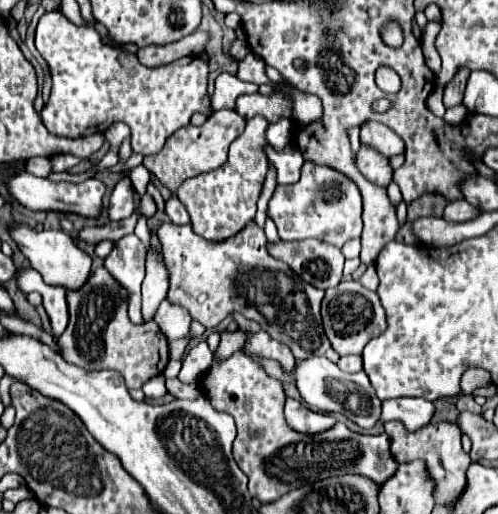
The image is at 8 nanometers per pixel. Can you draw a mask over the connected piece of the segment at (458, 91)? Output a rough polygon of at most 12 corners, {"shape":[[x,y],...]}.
{"shape":[[464,68],[444,88],[446,108],[462,102],[464,80]]}

